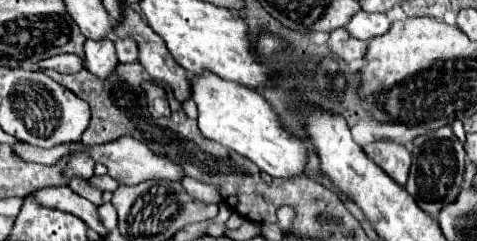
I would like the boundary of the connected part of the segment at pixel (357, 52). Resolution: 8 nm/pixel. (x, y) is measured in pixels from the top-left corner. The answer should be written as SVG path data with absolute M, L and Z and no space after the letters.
M335 29L335 31L329 33L327 47L329 47L333 57L337 57L337 59L341 59L345 63L351 63L353 59L361 59L363 57L367 41L351 39L345 29Z

